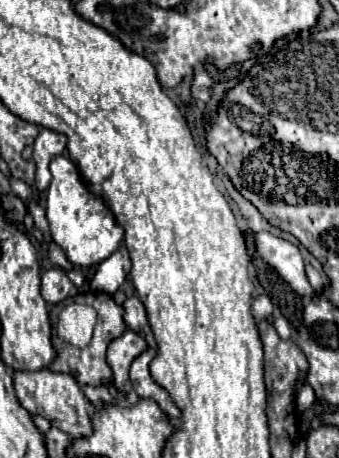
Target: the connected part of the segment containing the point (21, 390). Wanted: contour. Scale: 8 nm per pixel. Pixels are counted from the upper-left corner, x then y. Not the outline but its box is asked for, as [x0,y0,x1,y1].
[14,370,96,438]

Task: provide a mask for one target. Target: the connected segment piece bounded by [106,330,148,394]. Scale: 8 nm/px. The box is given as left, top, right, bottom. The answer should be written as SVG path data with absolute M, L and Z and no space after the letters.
M126 330L120 338L112 340L108 344L108 364L114 372L114 386L120 394L128 394L132 390L132 384L130 384L130 378L128 378L128 372L130 372L130 362L134 362L134 358L138 354L142 354L142 350L146 350L146 340L132 332L132 330Z

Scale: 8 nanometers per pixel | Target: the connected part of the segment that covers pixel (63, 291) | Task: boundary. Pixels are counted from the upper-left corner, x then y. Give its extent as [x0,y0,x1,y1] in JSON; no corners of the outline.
[42,268,78,306]

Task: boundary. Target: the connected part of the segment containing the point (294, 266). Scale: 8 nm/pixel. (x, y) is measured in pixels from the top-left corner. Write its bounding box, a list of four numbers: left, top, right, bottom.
[256,232,316,298]

